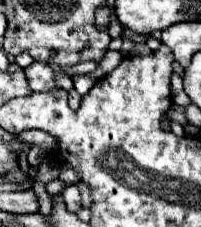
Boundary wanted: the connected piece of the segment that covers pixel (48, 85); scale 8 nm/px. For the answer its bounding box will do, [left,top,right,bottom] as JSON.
[24,63,58,91]

